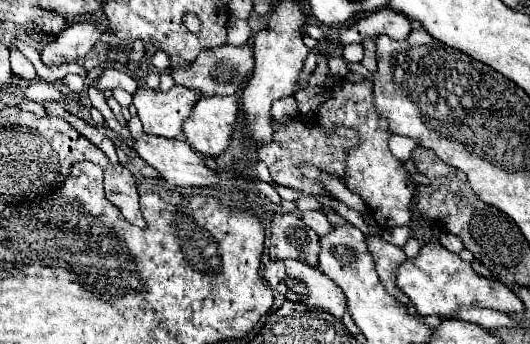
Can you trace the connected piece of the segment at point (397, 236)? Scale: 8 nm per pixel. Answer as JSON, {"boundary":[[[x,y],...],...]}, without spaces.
{"boundary":[[[393,227],[393,229],[383,229],[381,237],[397,247],[403,247],[405,241],[411,237],[411,229],[409,227]]]}

